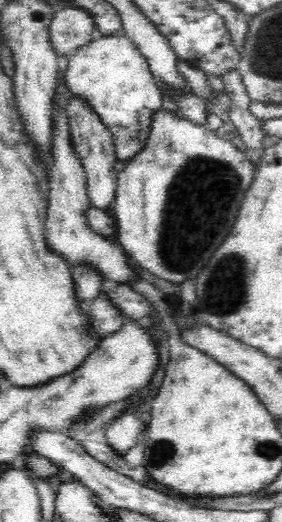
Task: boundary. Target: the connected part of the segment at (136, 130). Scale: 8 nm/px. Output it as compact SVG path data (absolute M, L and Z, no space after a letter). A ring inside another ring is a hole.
M123 33L108 34L107 36L96 35L89 44L83 45L65 58L63 78L66 82L66 88L70 90L71 97L84 98L111 131L117 161L125 163L146 147L152 117L156 111L160 111L164 107L164 95L152 75L147 59L128 36Z

